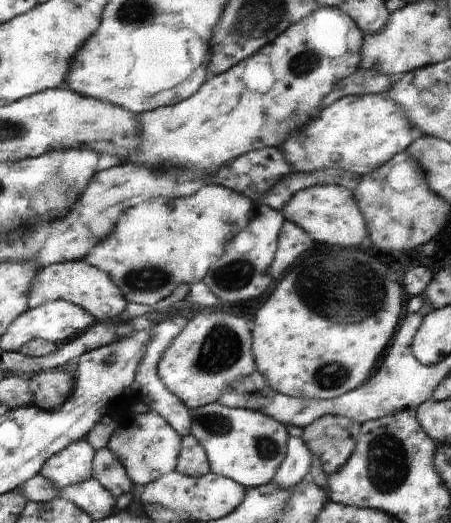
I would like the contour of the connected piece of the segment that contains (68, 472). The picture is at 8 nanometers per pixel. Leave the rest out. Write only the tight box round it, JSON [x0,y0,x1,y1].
[42,439,95,489]

